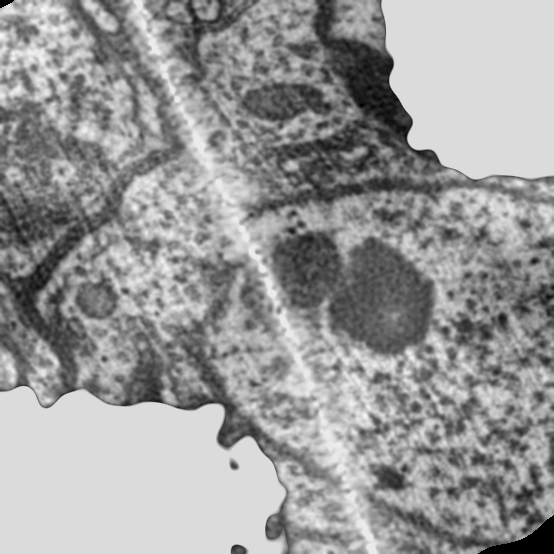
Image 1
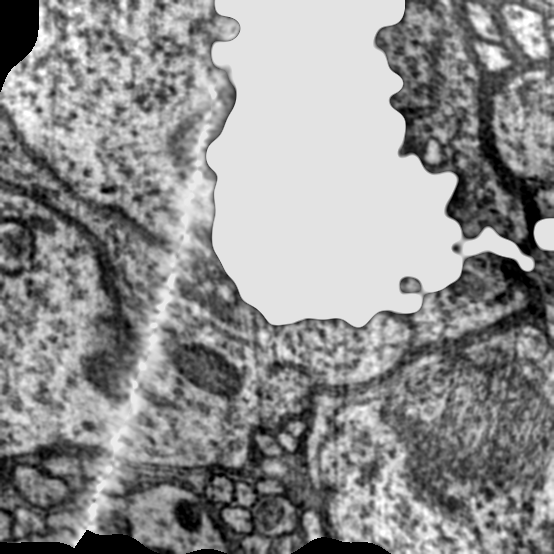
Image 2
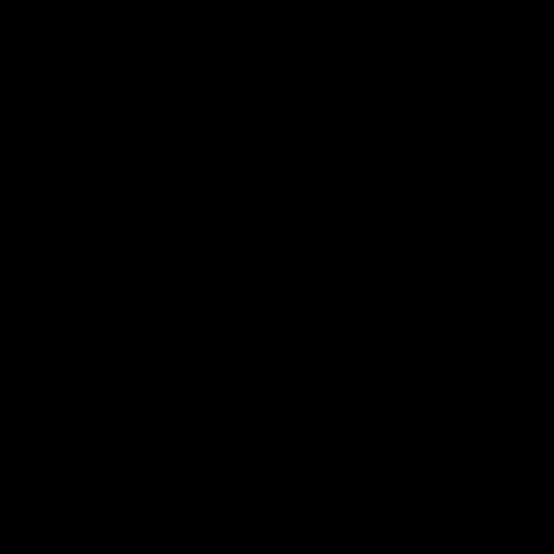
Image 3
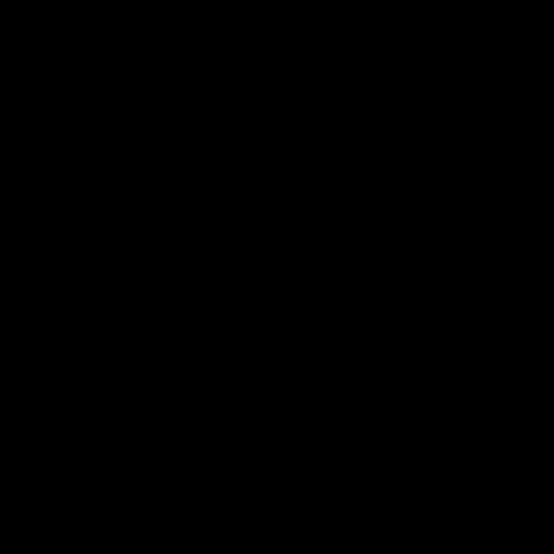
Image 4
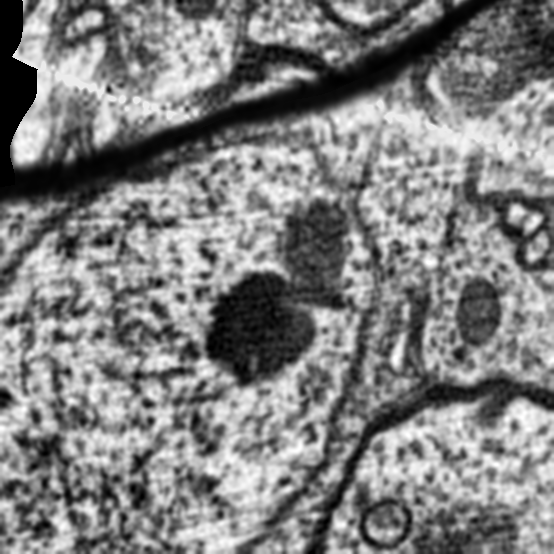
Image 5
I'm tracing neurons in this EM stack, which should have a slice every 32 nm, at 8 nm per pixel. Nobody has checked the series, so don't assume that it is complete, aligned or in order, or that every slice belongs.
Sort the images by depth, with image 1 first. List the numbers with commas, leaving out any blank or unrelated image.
1, 2, 5

